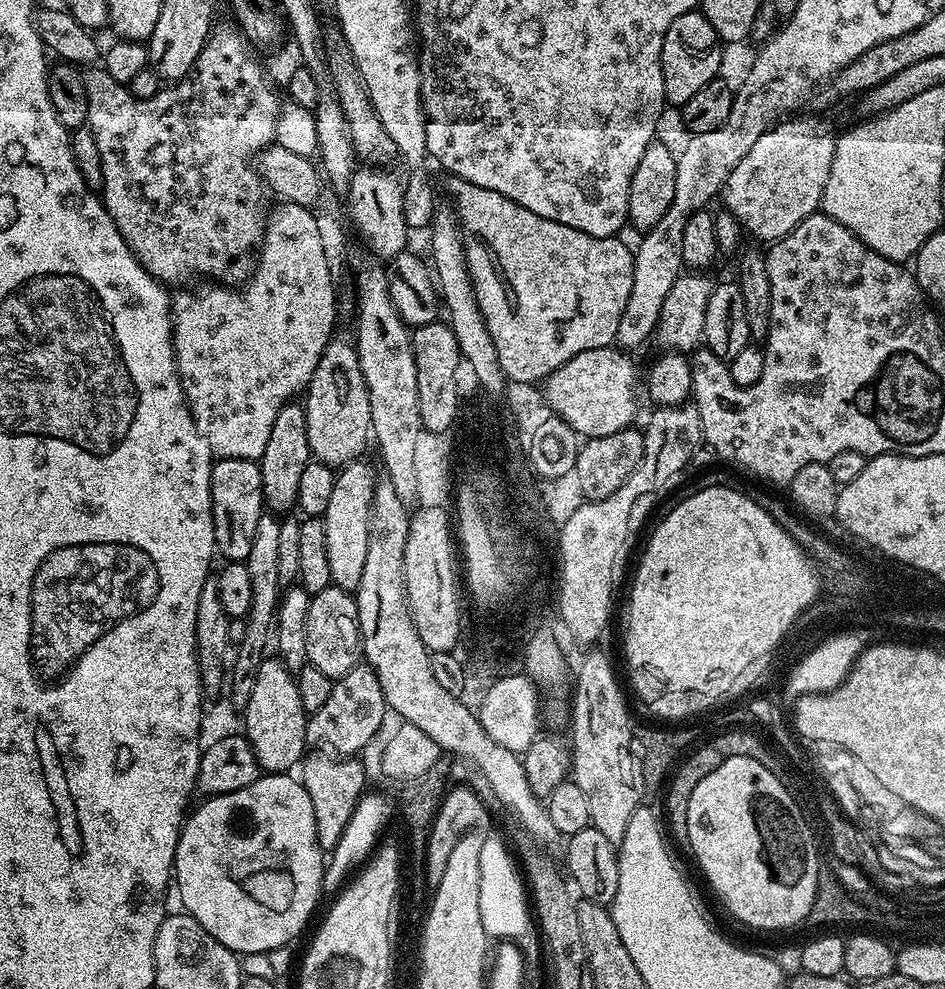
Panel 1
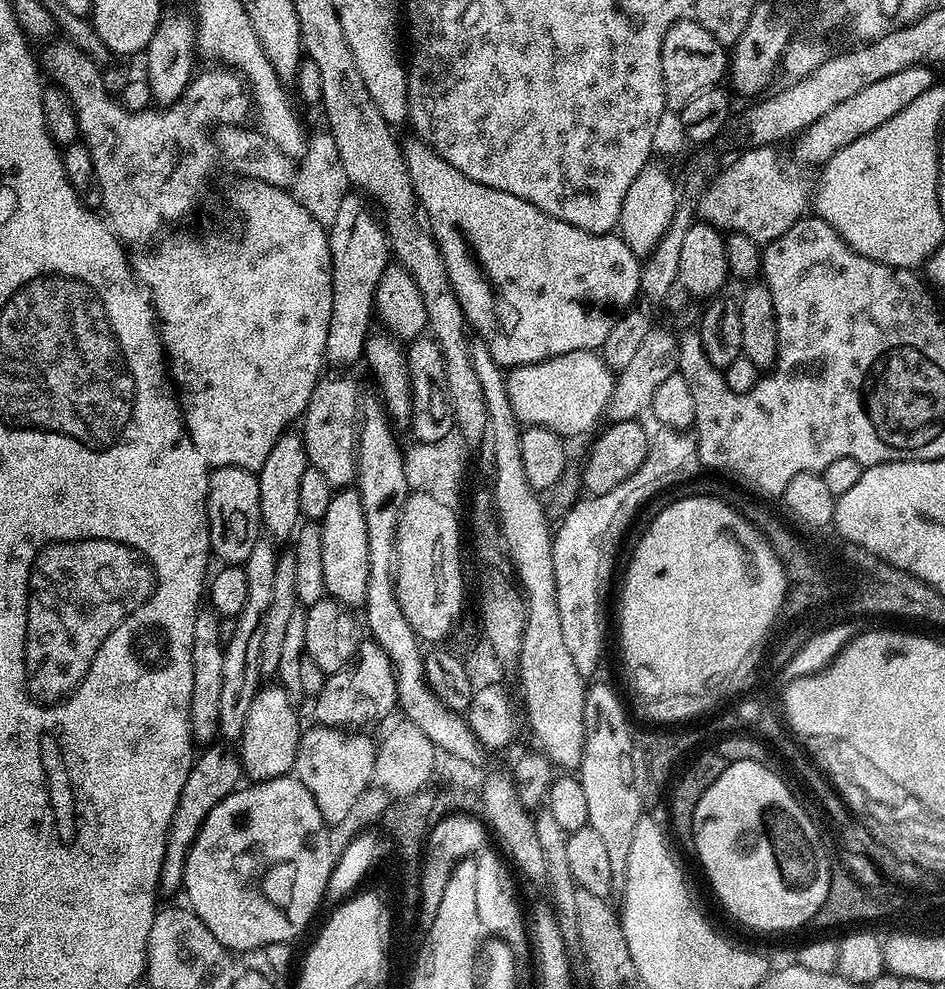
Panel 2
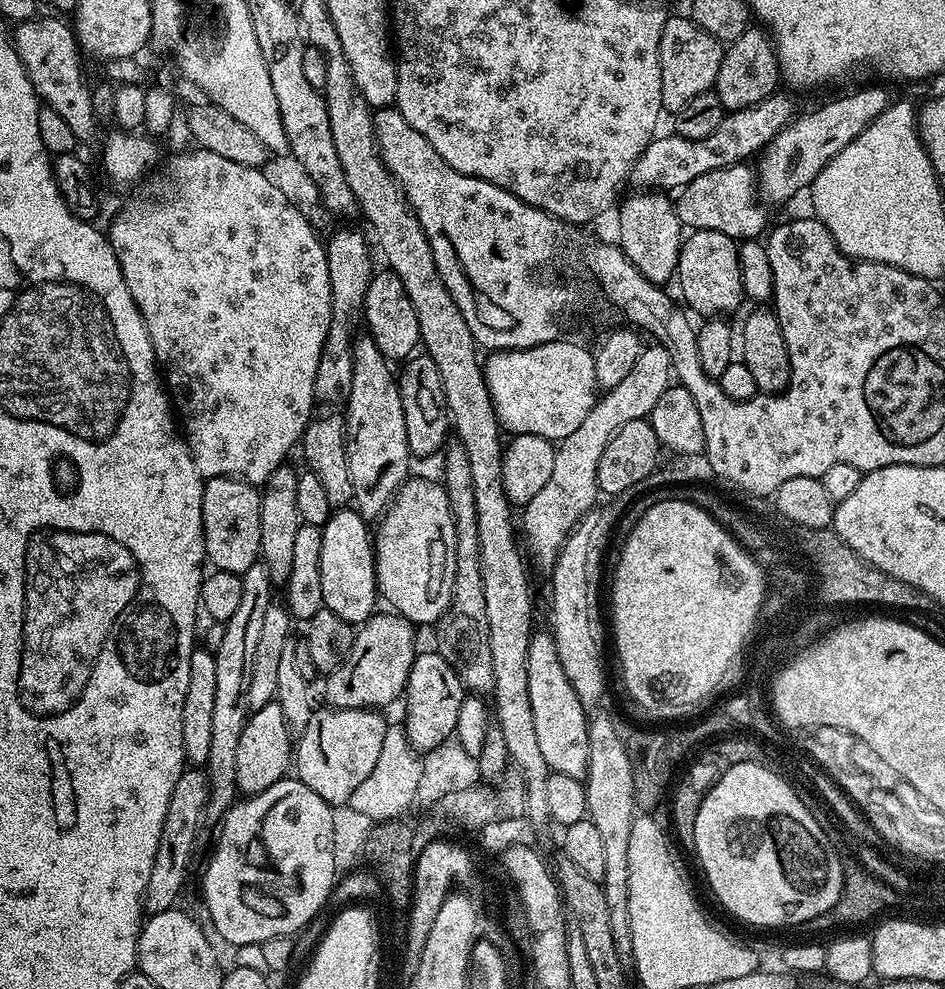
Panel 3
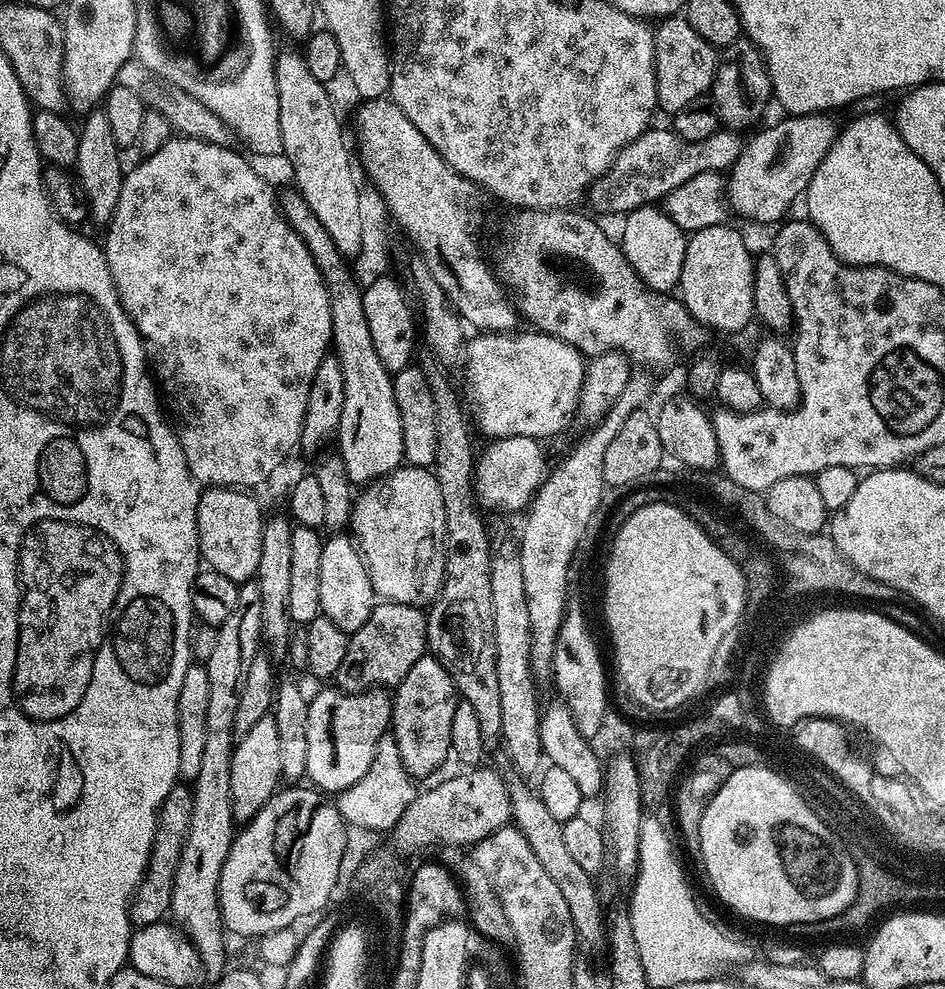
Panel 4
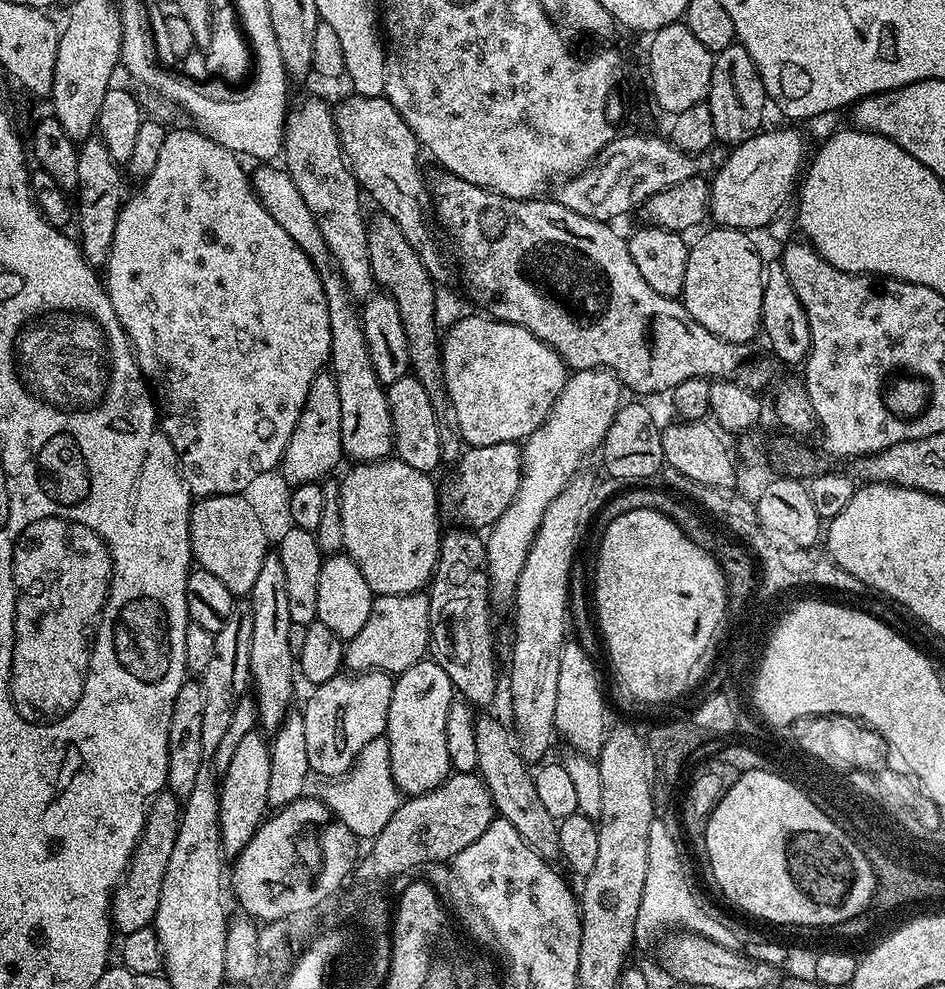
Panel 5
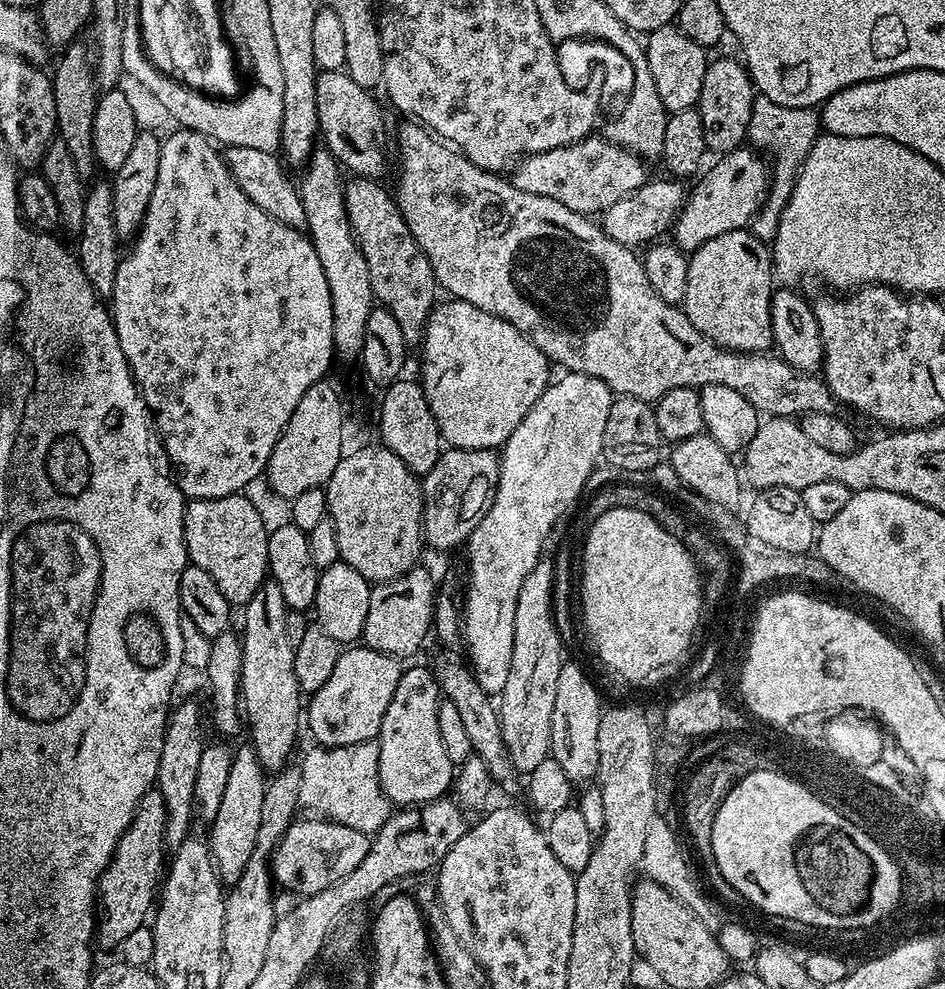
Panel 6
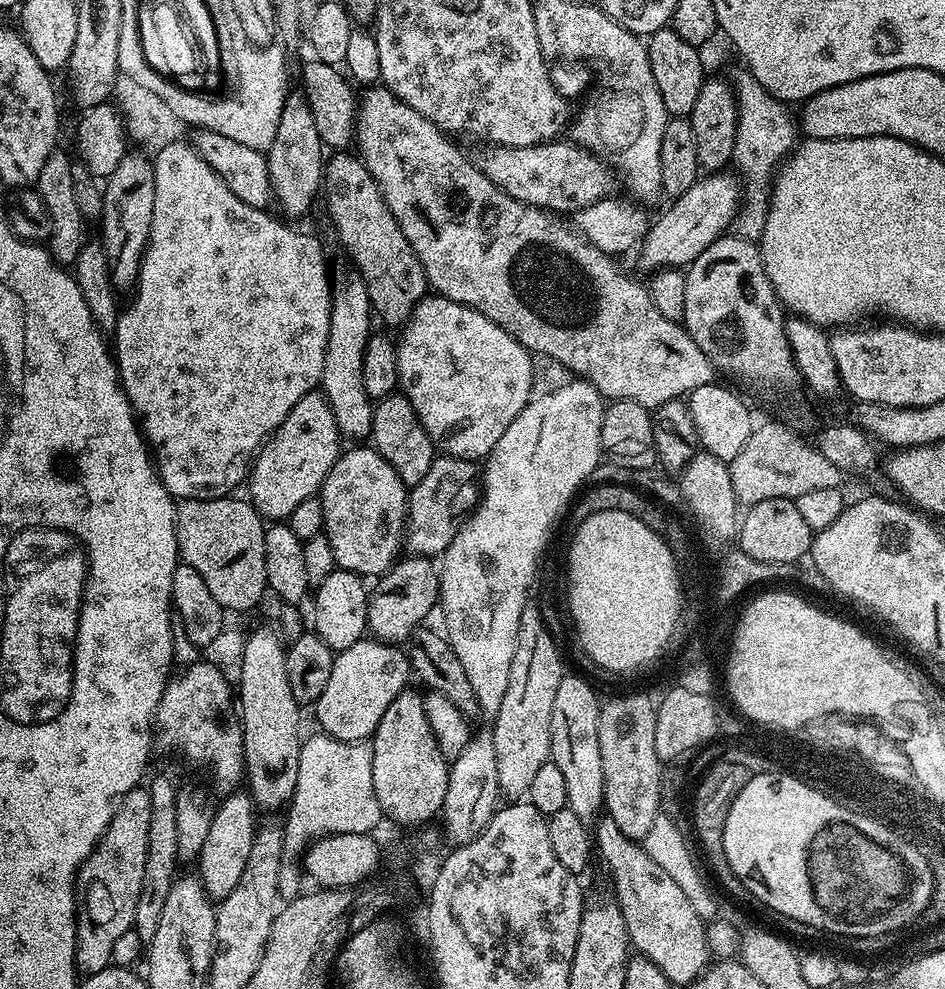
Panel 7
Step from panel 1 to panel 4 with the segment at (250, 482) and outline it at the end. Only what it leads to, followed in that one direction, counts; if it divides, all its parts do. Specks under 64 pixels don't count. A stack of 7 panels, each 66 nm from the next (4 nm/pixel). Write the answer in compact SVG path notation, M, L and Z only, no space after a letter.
M205 487L198 502L198 542L203 563L218 574L226 574L236 584L242 585L253 579L258 570L258 561L262 559L262 530L265 513L260 513L260 504L247 491L238 488Z

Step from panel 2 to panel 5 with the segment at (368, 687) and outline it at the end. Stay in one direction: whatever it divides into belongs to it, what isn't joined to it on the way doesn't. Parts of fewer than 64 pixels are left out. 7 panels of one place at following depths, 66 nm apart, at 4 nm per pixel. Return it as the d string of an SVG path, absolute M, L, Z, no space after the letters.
M413 590L411 592L397 592L395 596L376 596L370 606L370 618L366 618L366 626L362 626L362 630L358 630L358 634L354 634L352 640L347 641L344 649L344 668L351 670L353 673L358 672L386 672L389 674L399 674L406 671L410 666L414 666L419 660L428 656L428 627L430 626L430 606L428 605L428 597L423 591Z

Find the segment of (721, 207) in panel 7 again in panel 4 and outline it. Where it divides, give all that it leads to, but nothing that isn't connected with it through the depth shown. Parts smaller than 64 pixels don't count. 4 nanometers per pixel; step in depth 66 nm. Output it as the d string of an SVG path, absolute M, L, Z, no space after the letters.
M811 112L809 116L789 115L788 120L780 120L769 128L761 127L756 137L745 143L744 148L733 162L726 176L726 200L733 213L745 216L748 220L757 220L760 224L772 224L783 221L789 215L788 207L808 191L808 184L814 178L814 170L826 158L832 143L838 135L838 127L831 115L823 112Z

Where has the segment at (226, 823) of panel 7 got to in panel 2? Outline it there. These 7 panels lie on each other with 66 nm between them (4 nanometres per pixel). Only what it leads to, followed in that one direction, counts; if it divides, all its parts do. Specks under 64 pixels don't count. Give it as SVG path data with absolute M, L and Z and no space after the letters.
M264 686L257 692L254 706L250 706L250 714L246 714L246 726L238 741L240 767L249 781L273 780L289 775L295 769L302 723L292 704L295 704L293 697L288 695L285 688Z

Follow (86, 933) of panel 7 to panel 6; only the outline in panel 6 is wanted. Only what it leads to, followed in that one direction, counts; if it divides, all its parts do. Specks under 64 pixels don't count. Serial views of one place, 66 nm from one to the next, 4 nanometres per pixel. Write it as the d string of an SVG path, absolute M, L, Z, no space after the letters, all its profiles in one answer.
M150 790L138 802L132 821L116 843L112 860L98 881L101 889L108 888L108 917L105 920L103 917L98 924L99 947L101 944L104 948L119 949L126 934L145 927L158 896L158 881L162 876L160 862L166 858L165 830L166 804L160 792Z

